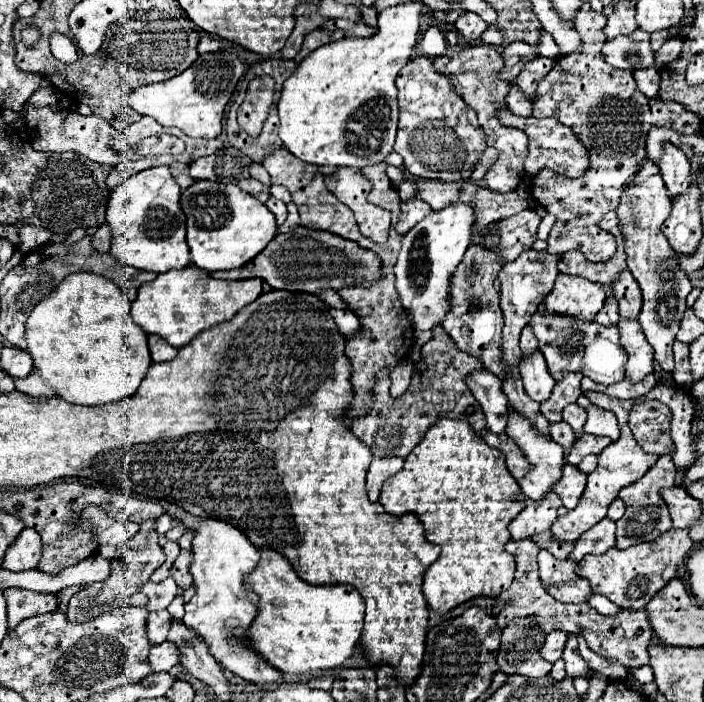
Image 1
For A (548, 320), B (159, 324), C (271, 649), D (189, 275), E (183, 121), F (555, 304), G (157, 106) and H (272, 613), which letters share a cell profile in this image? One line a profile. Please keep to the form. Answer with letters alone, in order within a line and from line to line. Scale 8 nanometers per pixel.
A
B D
C H
E G
F

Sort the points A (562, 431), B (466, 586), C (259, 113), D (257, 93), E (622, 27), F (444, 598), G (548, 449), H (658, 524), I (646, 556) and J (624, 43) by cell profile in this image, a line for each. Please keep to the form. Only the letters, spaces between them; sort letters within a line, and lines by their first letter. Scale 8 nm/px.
A
B F
C D
E
G
H
I
J

